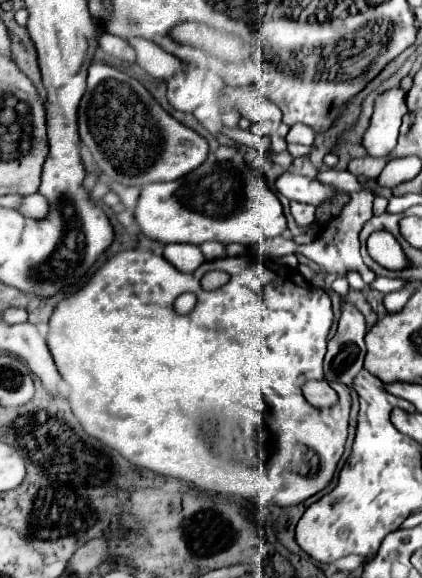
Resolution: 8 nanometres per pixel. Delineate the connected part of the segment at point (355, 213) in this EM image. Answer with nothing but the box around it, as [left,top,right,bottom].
[296,190,376,288]

